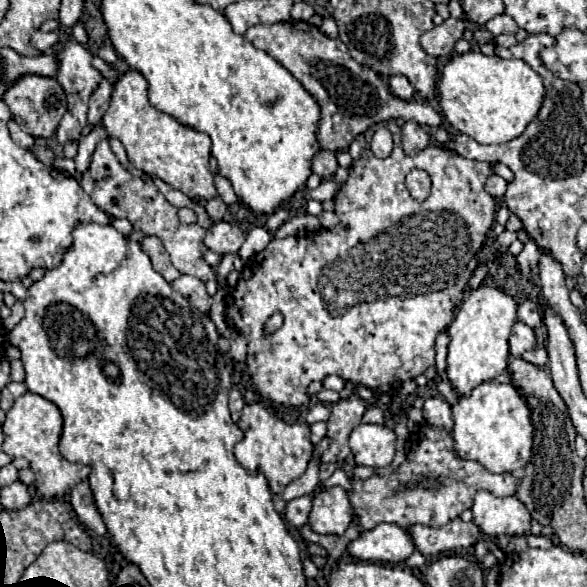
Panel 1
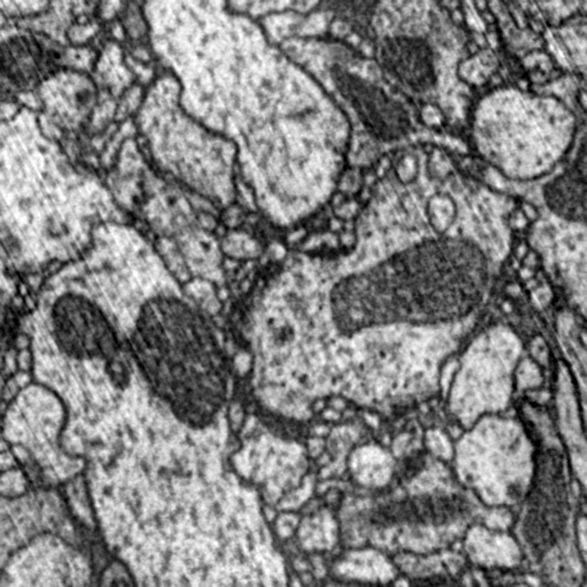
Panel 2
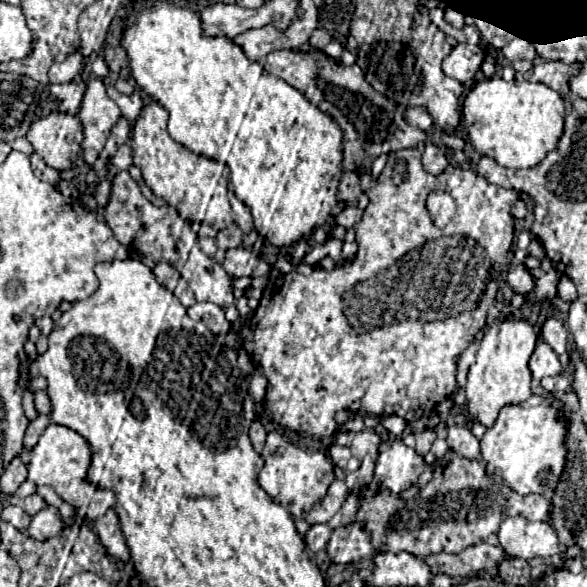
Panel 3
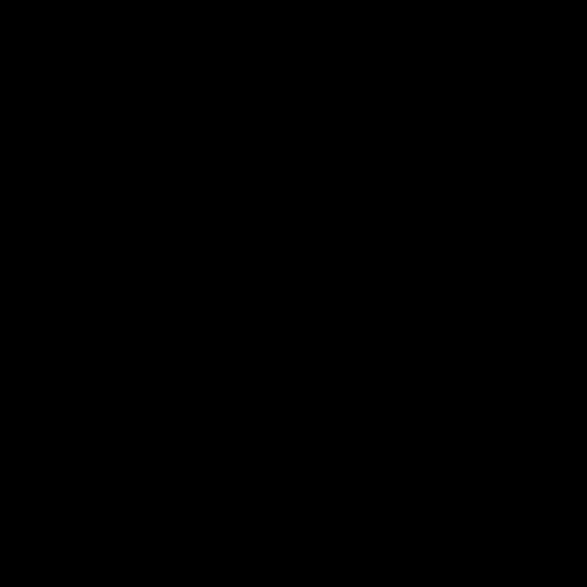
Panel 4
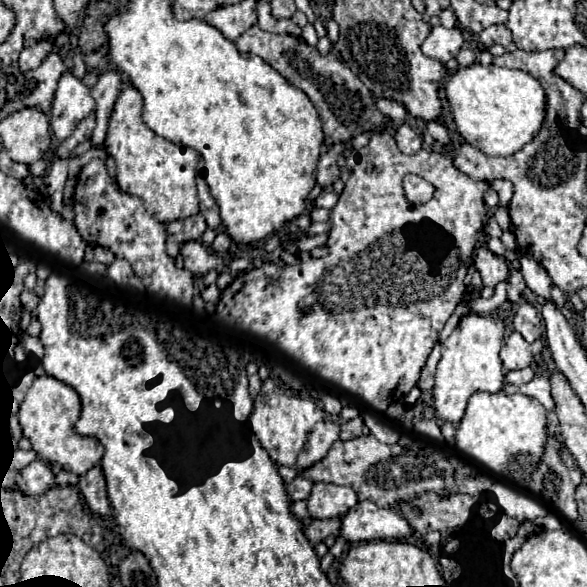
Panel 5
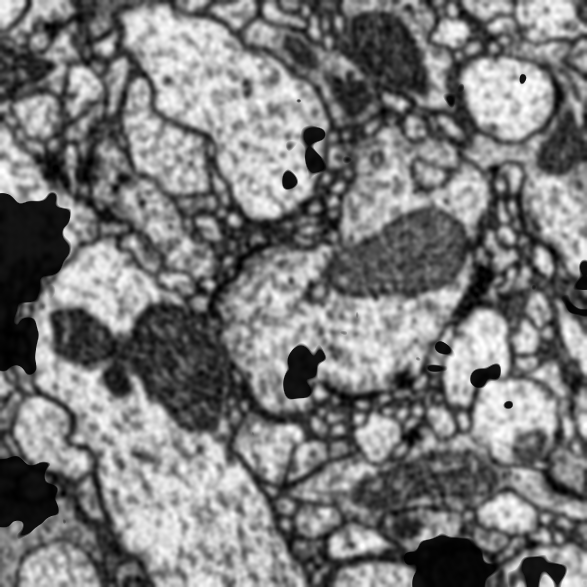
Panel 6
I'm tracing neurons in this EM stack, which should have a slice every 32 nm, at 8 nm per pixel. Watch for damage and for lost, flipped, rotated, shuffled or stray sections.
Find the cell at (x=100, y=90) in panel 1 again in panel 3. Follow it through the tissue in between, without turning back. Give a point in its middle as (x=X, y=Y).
(x=121, y=132)

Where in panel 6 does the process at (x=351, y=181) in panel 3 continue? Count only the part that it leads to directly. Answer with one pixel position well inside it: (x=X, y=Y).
(x=337, y=161)

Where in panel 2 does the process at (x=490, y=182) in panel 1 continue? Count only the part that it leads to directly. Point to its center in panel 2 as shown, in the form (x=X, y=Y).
(x=518, y=222)

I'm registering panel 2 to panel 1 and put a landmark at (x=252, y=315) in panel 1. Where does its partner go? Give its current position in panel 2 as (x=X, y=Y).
(x=262, y=326)

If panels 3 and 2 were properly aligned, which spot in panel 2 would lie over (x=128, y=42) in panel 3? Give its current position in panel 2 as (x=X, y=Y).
(x=149, y=11)

